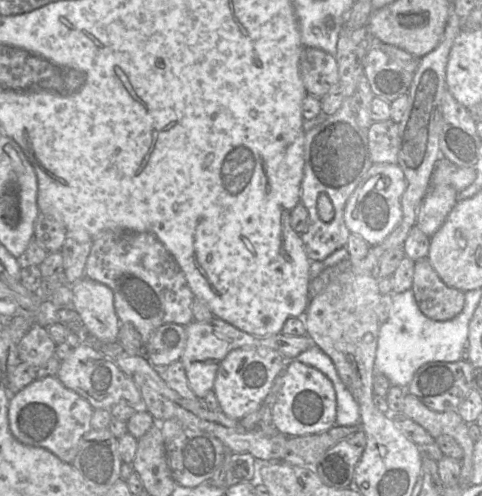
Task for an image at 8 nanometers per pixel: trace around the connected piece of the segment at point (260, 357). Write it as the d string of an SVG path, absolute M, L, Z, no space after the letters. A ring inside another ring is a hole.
M243 347L230 351L218 367L213 387L221 411L233 420L258 411L285 363L278 351L269 348Z

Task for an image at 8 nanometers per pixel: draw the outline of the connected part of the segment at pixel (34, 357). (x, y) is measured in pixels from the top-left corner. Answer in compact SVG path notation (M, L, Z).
M34 323L17 344L18 359L38 368L55 356L56 345L44 327Z

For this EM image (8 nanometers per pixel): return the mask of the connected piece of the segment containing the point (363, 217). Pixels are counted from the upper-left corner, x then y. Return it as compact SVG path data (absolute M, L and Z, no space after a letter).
M372 164L346 202L344 221L350 233L360 236L370 247L383 242L401 221L401 197L405 189L405 175L397 164Z

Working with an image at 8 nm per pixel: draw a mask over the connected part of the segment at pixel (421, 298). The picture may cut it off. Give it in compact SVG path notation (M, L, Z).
M428 257L415 262L412 290L421 312L434 321L453 319L465 304L465 292L447 286Z

